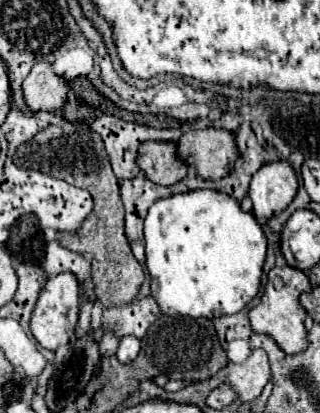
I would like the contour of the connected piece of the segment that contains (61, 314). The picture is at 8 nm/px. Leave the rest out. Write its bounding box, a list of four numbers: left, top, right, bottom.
[31,272,81,350]

